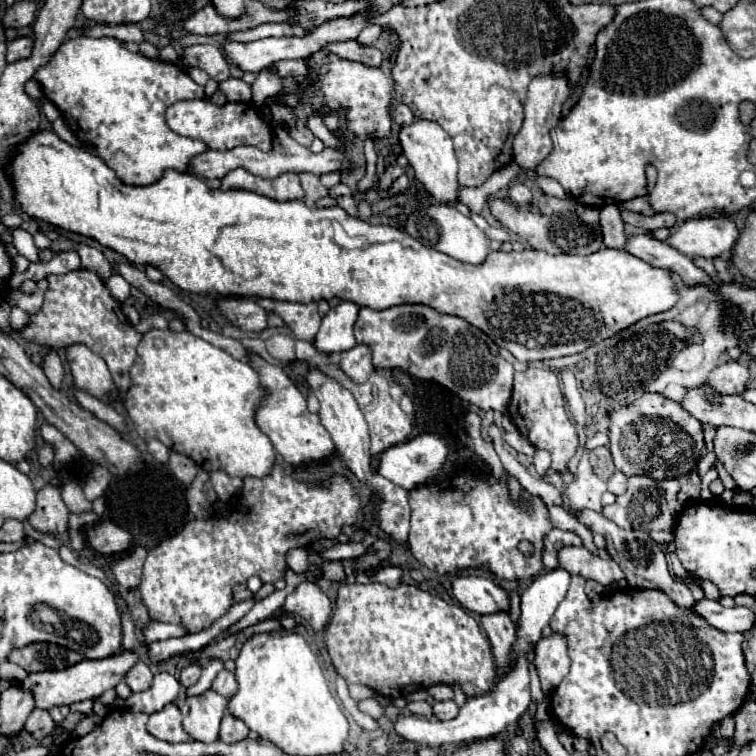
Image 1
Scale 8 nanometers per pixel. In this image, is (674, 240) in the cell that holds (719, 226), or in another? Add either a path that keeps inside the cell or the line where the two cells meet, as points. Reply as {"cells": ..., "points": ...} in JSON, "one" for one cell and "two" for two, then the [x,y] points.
{"cells":"one","points":[[717,223]]}

